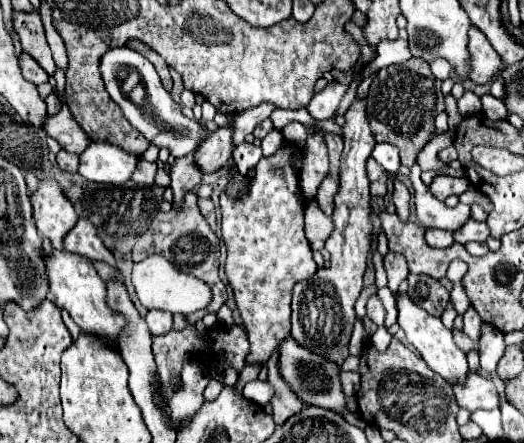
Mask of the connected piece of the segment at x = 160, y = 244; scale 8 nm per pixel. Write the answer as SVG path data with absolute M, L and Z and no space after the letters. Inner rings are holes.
M193 191L185 195L183 205L179 209L171 209L169 213L159 213L153 219L151 227L137 239L133 247L133 261L141 261L147 255L163 255L181 273L189 273L193 277L199 277L201 281L207 281L207 285L211 285L211 305L207 305L207 309L201 309L199 313L193 315L173 315L173 329L179 331L187 323L195 323L197 319L201 319L205 313L215 313L225 303L227 291L223 281L219 279L219 239L203 219L197 207L197 195ZM163 223L169 225L167 233L163 231Z

